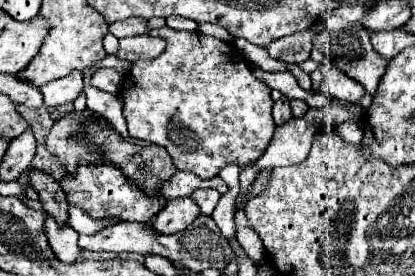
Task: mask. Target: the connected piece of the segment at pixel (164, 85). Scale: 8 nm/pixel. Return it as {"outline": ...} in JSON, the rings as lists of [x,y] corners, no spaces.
{"outline":[[[165,25],[161,29],[151,29],[149,35],[163,37],[167,47],[157,59],[135,61],[123,81],[121,97],[129,135],[165,147],[179,171],[191,171],[201,179],[219,175],[221,167],[227,163],[235,161],[243,169],[259,159],[275,133],[275,123],[271,119],[271,89],[255,77],[253,65],[233,43],[201,35],[199,31],[175,31]]]}

